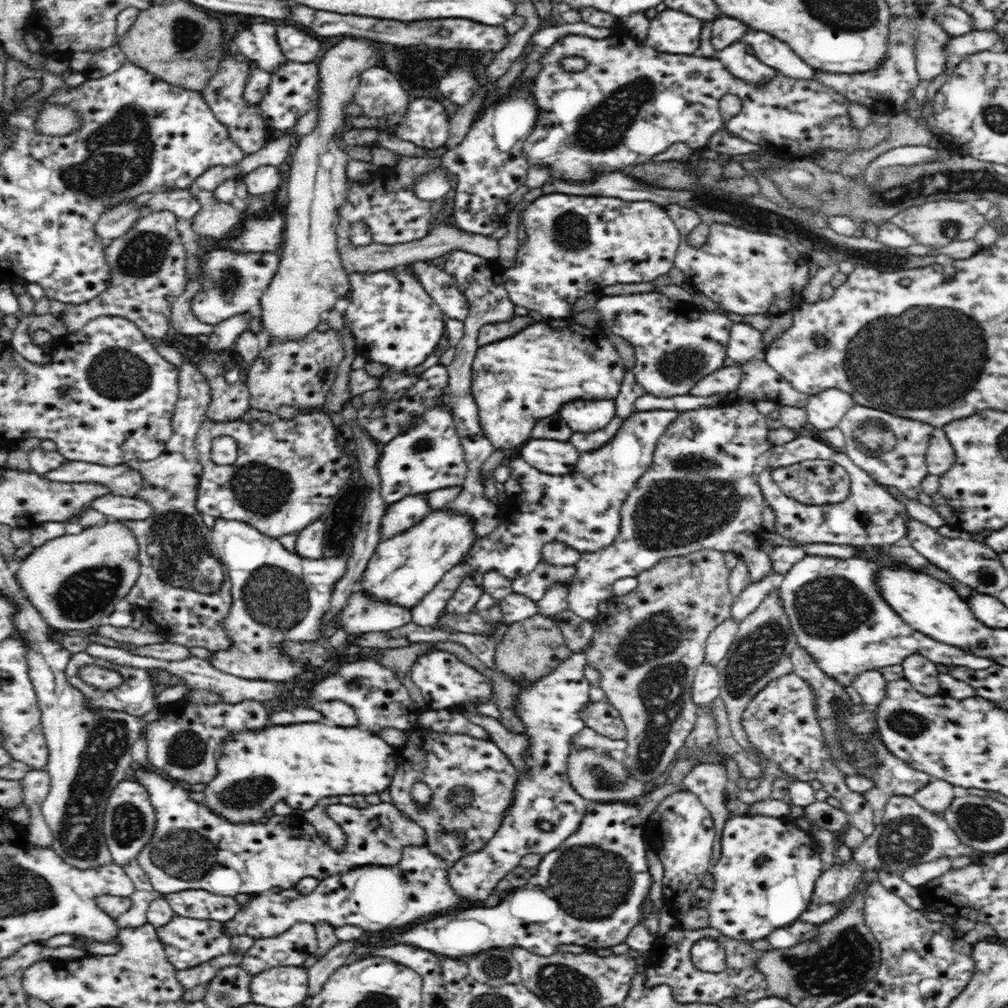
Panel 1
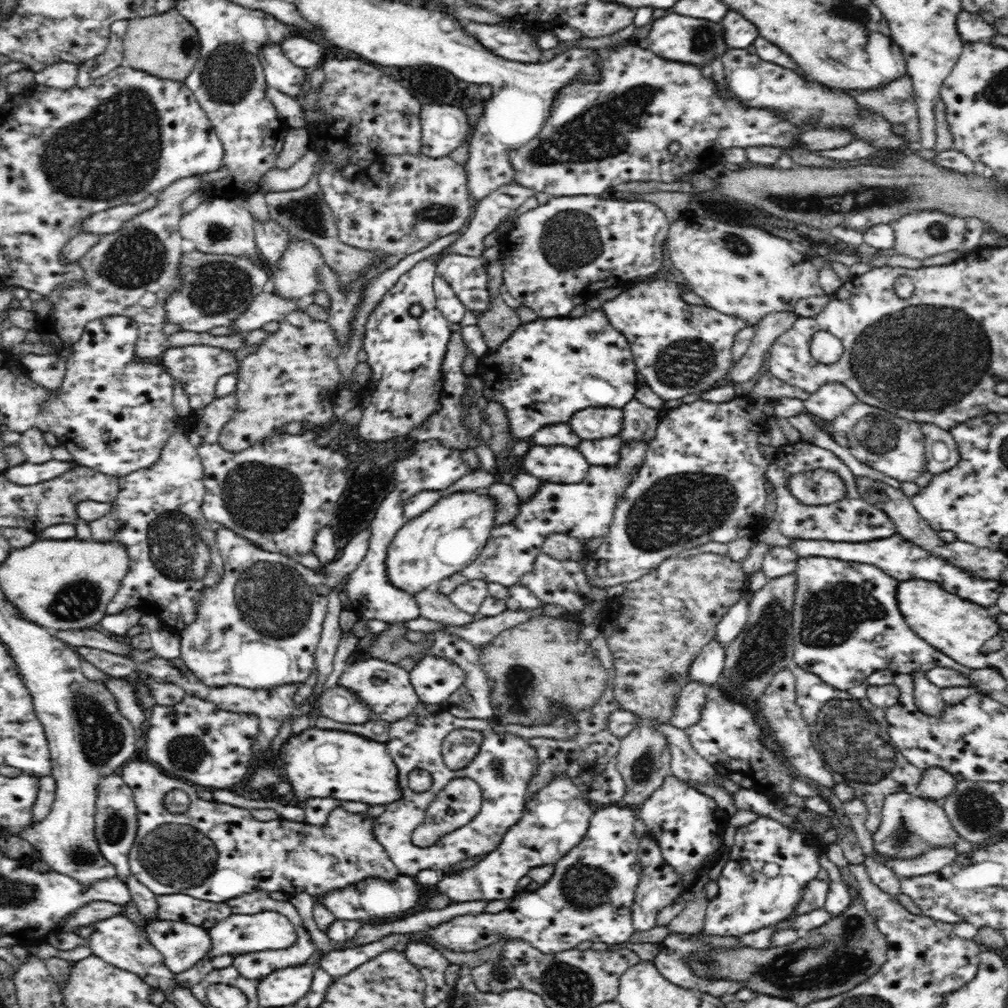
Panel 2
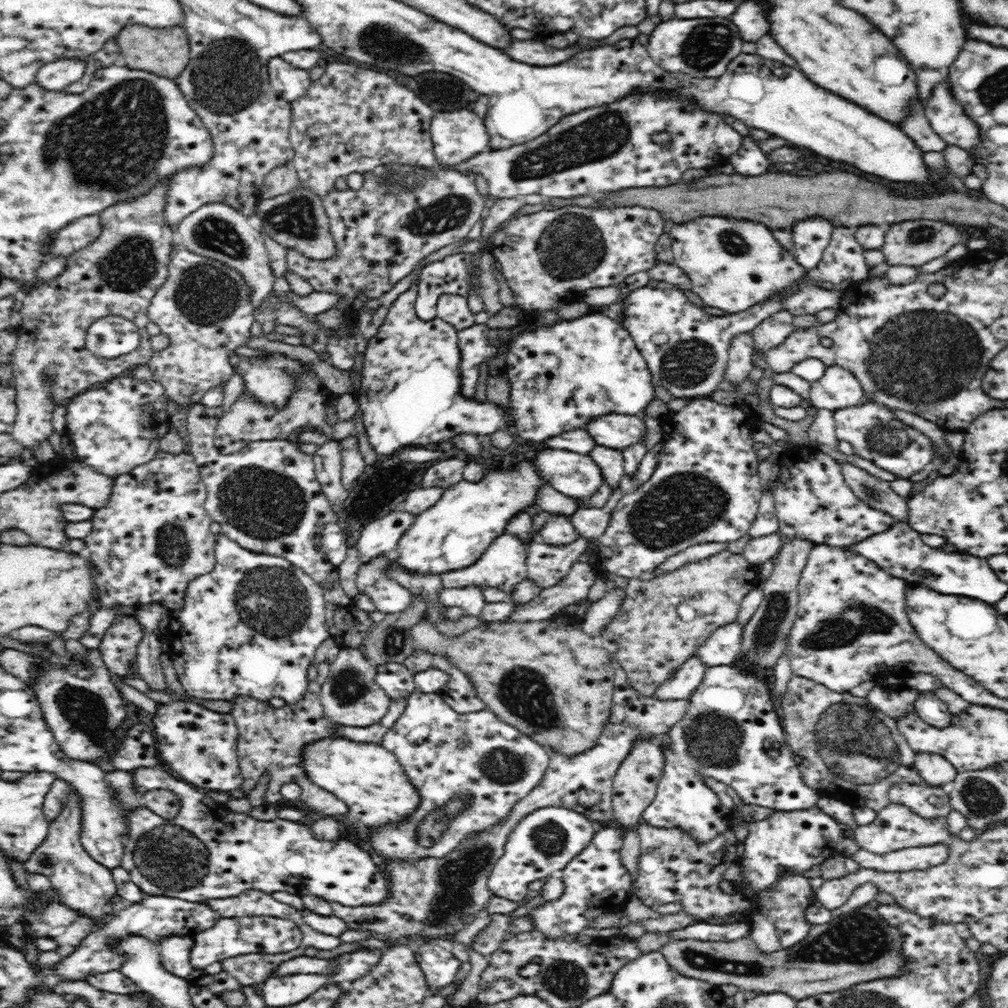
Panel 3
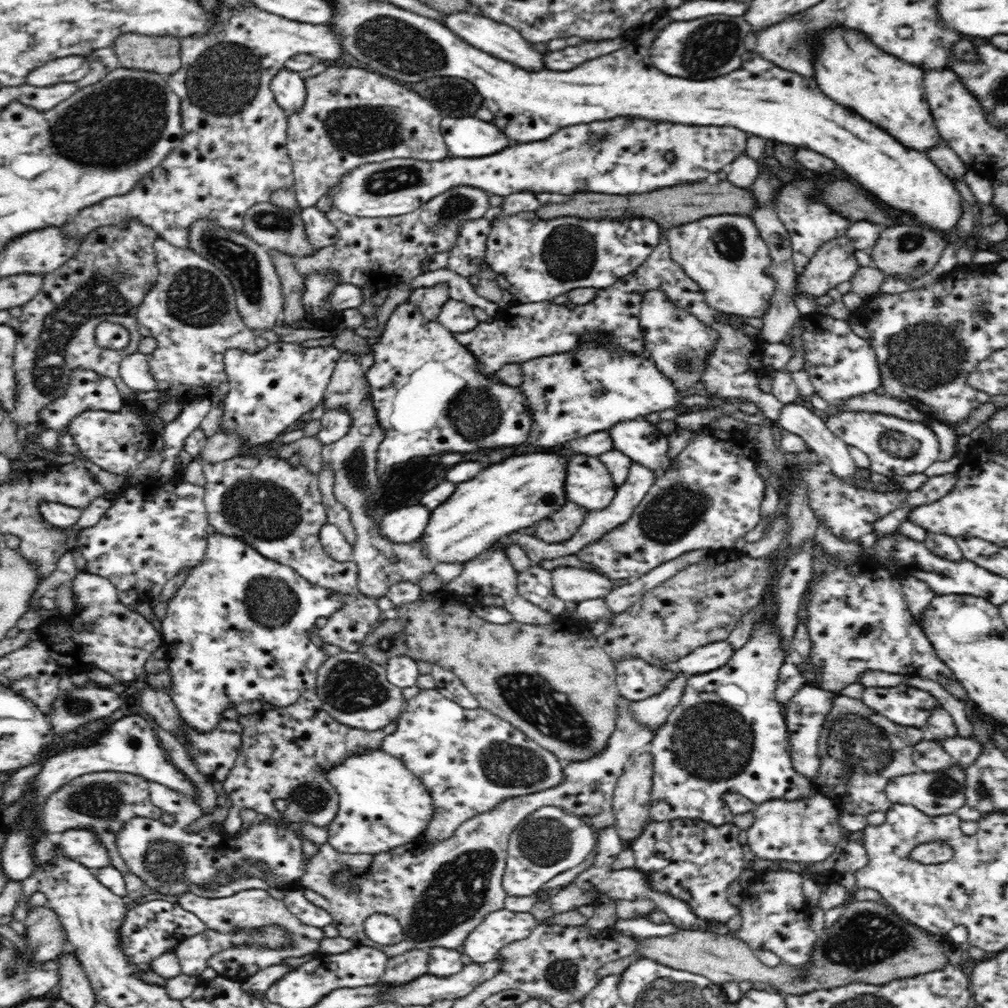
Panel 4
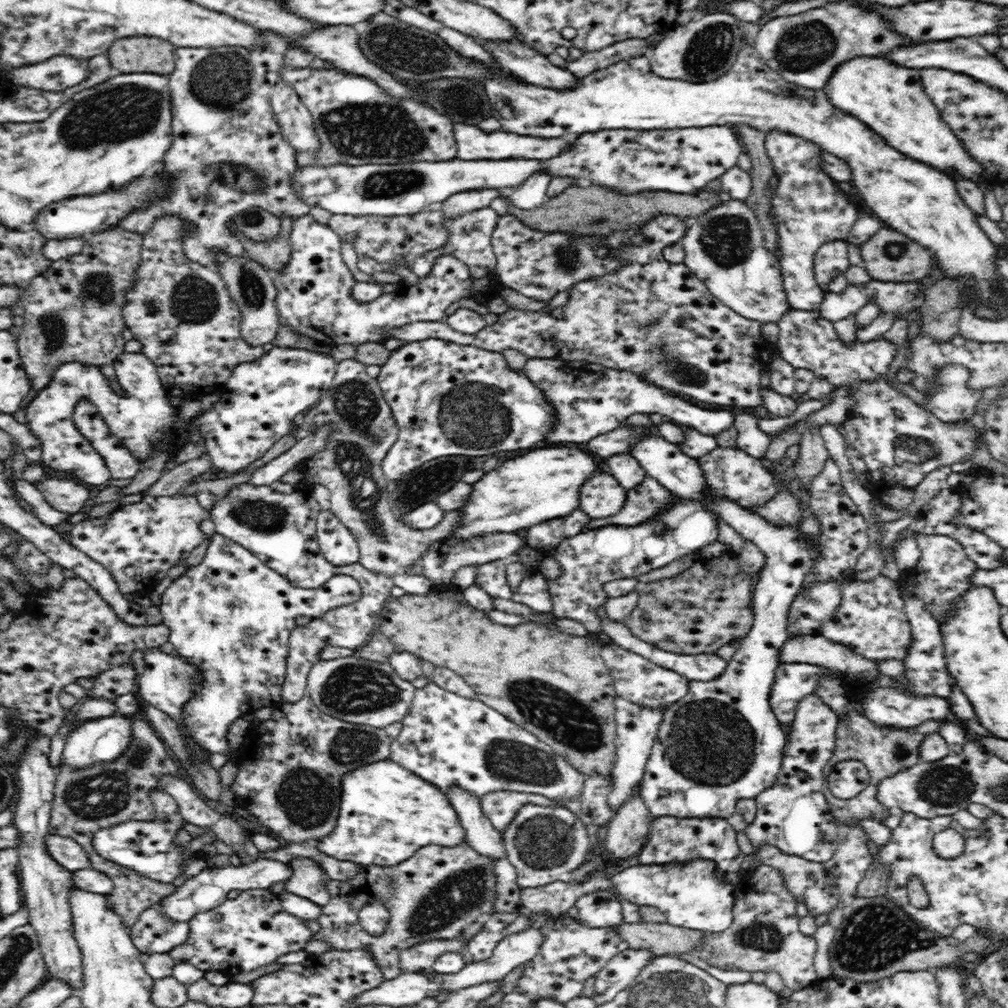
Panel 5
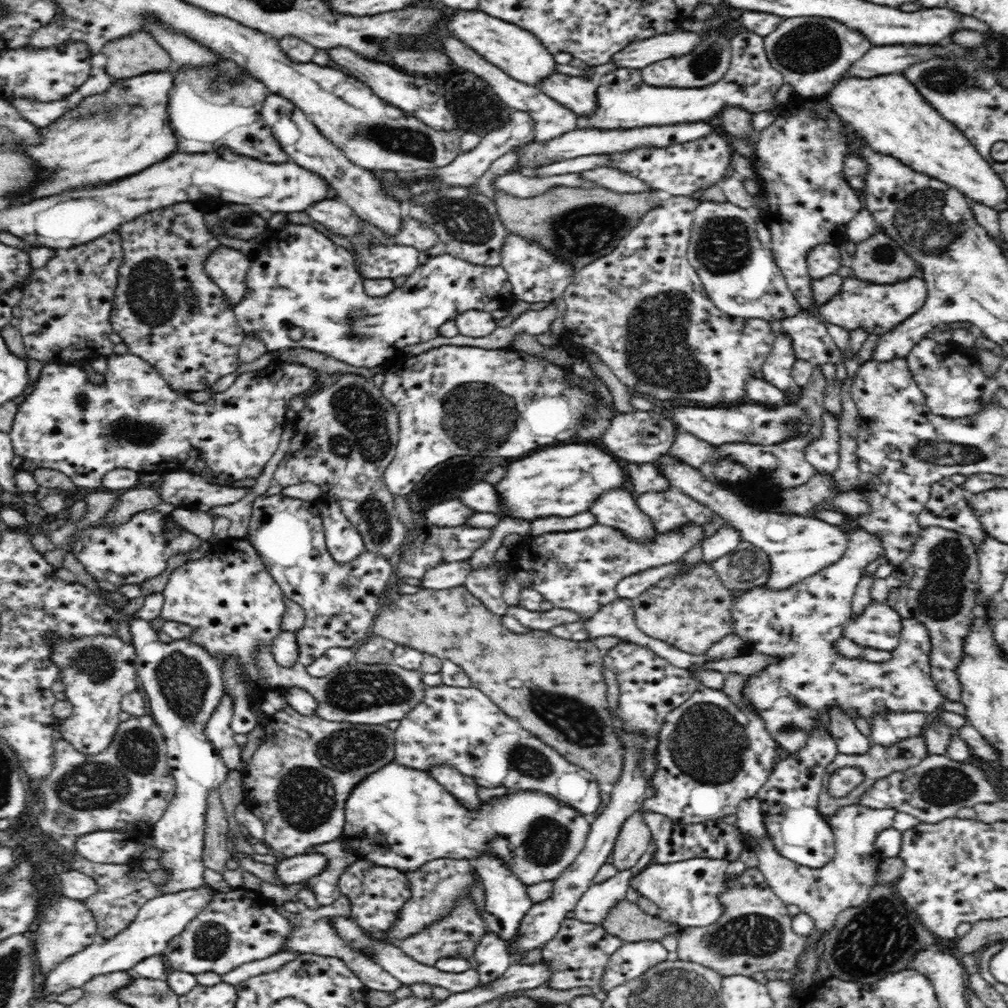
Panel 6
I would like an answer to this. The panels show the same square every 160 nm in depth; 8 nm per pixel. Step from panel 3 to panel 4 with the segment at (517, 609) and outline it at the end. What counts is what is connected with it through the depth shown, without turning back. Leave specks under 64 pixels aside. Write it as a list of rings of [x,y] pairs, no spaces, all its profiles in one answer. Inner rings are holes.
[[[558,566],[550,572],[555,595],[565,603],[605,598],[614,590],[612,579],[572,566]]]

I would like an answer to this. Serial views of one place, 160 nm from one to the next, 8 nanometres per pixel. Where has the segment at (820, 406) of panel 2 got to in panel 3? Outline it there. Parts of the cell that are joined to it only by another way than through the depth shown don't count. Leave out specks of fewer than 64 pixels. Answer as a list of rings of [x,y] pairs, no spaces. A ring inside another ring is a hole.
[[[830,364],[824,374],[811,383],[810,404],[820,408],[836,411],[842,408],[858,406],[864,399],[865,392],[854,373]]]

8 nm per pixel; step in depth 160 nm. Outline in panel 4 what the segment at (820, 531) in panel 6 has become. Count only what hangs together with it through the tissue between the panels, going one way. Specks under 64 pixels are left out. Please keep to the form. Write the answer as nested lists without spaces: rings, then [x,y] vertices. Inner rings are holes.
[[[643,418],[618,423],[609,431],[614,449],[661,476],[678,470],[676,456],[670,456],[670,442],[662,432]],[[769,584],[766,591],[766,597],[762,605],[758,610],[758,614],[751,624],[752,629],[750,631],[747,642],[738,650],[735,650],[728,661],[728,664],[707,672],[706,674],[697,674],[688,677],[684,691],[682,692],[682,698],[680,702],[672,709],[667,721],[656,730],[652,740],[650,740],[647,749],[645,749],[652,758],[652,788],[650,790],[650,810],[649,815],[652,821],[664,822],[664,820],[695,818],[702,819],[706,822],[713,824],[714,826],[722,826],[724,824],[732,823],[732,819],[735,814],[730,810],[730,807],[725,803],[726,793],[736,793],[745,796],[750,799],[752,803],[760,804],[764,800],[772,800],[774,798],[785,798],[786,800],[798,800],[802,796],[808,796],[812,794],[814,785],[804,777],[798,775],[792,768],[792,759],[789,753],[789,730],[787,722],[785,721],[785,713],[783,706],[778,703],[775,697],[775,690],[777,688],[777,682],[779,678],[779,668],[784,664],[788,651],[786,651],[785,644],[781,642],[781,636],[779,636],[779,629],[777,623],[777,604],[779,599],[777,598],[777,584]]]

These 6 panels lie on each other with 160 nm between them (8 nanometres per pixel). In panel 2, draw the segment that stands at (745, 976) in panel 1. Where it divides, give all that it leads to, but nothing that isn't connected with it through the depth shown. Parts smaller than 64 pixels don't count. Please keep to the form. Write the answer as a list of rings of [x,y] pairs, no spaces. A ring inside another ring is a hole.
[[[669,934],[663,942],[658,943],[660,952],[653,962],[666,980],[682,986],[707,992],[712,996],[734,994],[743,989],[742,983],[733,980],[701,979],[686,965],[685,957],[695,951],[704,951],[708,946],[688,939],[686,935]]]

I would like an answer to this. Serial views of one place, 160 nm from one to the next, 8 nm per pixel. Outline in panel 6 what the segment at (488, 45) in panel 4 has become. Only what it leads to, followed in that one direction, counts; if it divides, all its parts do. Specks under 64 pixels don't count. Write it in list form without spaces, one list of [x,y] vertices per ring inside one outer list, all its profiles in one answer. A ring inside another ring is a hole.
[[[558,73],[550,75],[548,80],[541,84],[541,91],[568,107],[578,117],[589,119],[598,106],[597,88],[600,83],[600,76],[588,80]]]

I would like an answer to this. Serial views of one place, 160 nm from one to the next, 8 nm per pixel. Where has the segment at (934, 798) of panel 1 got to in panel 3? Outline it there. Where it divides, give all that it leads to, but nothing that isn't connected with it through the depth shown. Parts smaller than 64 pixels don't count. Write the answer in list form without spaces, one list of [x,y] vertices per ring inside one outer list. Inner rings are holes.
[[[915,752],[915,767],[930,786],[949,787],[959,773],[949,760],[932,752]]]

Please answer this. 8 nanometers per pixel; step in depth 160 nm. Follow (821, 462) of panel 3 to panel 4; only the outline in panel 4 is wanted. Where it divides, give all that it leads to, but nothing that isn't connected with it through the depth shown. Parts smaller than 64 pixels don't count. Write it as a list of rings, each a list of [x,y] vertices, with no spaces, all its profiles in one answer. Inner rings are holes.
[[[814,466],[812,470],[804,472],[802,479],[808,483],[808,498],[810,508],[817,518],[825,520],[830,528],[838,534],[838,537],[850,541],[858,540],[860,536],[871,535],[872,524],[881,516],[890,514],[904,505],[918,508],[935,503],[945,497],[957,484],[957,477],[953,472],[941,476],[930,477],[928,482],[916,490],[906,491],[897,488],[894,491],[881,492],[875,489],[864,489],[847,486],[841,482],[832,472],[820,472],[820,466]]]

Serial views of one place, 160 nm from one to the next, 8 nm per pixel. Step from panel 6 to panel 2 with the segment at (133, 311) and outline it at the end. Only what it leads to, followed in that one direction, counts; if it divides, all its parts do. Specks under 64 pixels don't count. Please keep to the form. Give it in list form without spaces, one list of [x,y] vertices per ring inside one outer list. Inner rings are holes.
[[[196,249],[183,253],[178,277],[178,286],[164,298],[164,322],[176,324],[178,330],[198,333],[209,333],[217,326],[232,326],[254,297],[270,284],[261,264],[230,255],[204,254]],[[204,344],[167,348],[156,361],[172,377],[174,384],[184,390],[192,410],[205,408],[215,400],[214,390],[218,379],[225,374],[235,373],[238,368],[231,350]]]

